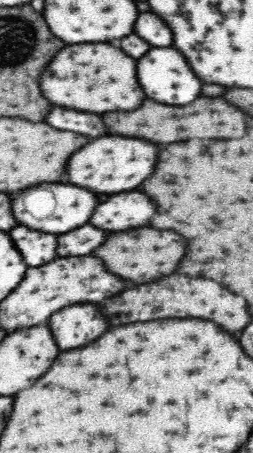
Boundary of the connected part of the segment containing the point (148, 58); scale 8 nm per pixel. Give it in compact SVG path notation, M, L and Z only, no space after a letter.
M154 47L144 57L140 57L138 81L150 99L158 103L166 103L166 105L186 105L198 99L202 93L202 81L190 69L186 57L182 57L182 53L174 47L158 47L158 49Z

